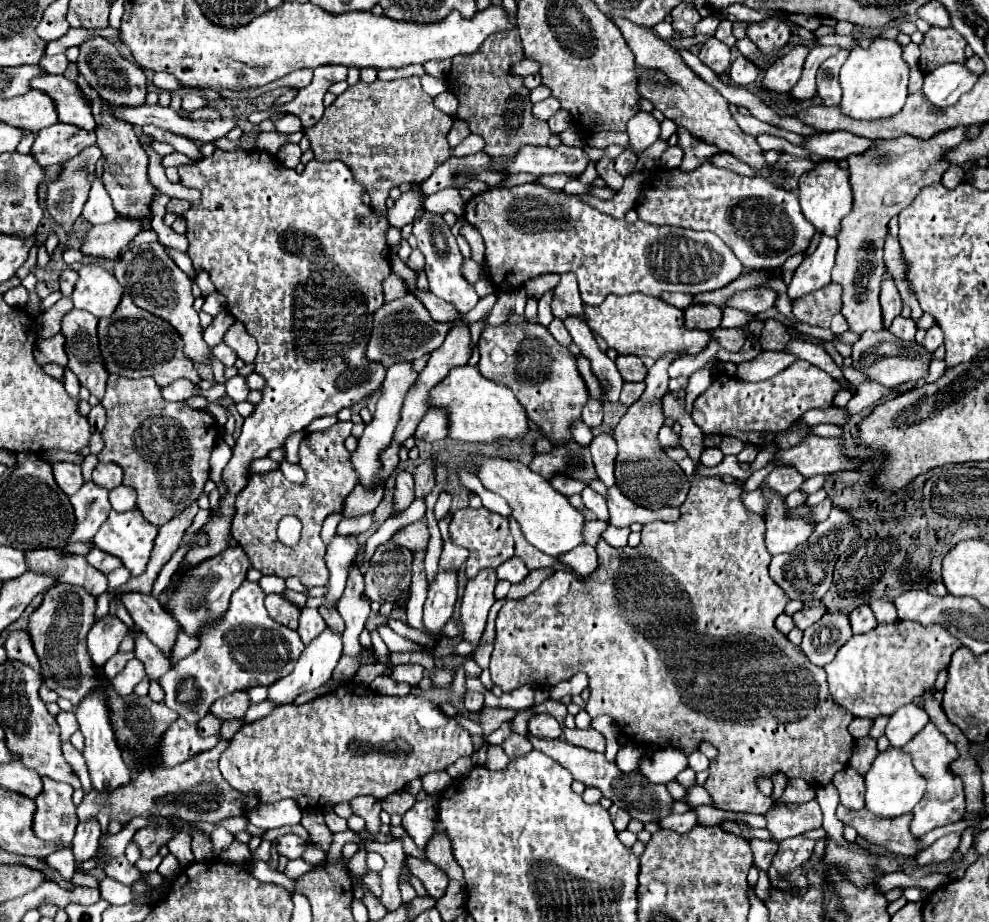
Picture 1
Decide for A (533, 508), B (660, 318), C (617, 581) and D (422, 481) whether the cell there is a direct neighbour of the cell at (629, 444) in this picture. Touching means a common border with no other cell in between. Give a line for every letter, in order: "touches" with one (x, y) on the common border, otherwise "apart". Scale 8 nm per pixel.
A: apart
B: touches (666, 353)
C: touches (687, 492)
D: apart

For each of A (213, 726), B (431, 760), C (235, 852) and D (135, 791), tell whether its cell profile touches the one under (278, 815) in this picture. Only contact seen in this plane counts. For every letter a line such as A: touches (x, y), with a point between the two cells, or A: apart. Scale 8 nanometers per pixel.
A: apart
B: touches (282, 799)
C: apart
D: touches (252, 809)

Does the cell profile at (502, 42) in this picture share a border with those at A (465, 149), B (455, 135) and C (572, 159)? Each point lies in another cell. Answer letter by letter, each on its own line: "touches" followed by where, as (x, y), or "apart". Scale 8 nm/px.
A: touches (481, 137)
B: touches (465, 123)
C: touches (521, 146)

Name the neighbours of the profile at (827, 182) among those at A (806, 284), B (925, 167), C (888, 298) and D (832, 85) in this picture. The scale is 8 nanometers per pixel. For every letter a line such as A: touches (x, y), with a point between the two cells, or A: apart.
A: touches (828, 235)
B: touches (852, 202)
C: apart
D: apart

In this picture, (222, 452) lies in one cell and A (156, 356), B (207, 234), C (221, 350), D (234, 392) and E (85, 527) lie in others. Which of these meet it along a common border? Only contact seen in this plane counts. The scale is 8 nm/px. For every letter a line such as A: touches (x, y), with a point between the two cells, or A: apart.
A: apart
B: touches (222, 477)
C: apart
D: apart
E: apart

